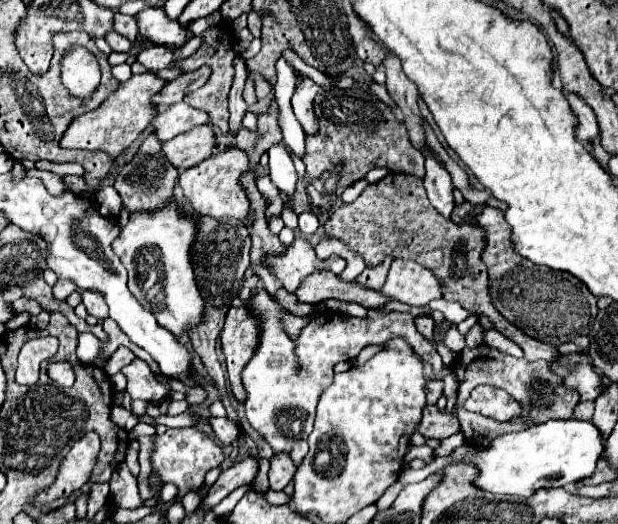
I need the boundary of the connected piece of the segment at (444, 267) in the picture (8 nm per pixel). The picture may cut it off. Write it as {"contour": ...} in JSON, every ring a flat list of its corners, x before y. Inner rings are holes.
{"contour":[[397,172,387,174,383,180,375,182,373,188,367,186,355,202,337,208,333,212,333,218,329,218,329,222,325,224,325,232,329,236,341,238,351,250,359,252,365,258,367,266,375,266,387,254,391,254,395,258,409,258,431,268,437,274,443,286,443,296,447,300,461,302,471,314,489,316,501,334,505,334,523,348,525,358,529,362,533,360,555,362,561,356,557,346,529,338,525,332,517,330,517,326,513,326,507,318,501,318,497,310,493,310,487,292,487,268,481,262,481,252,487,244,485,230,479,224,459,226,447,218,441,218,439,224,439,214,429,204,425,188,421,186,419,178],[453,250,455,250,455,270,451,270]]}

